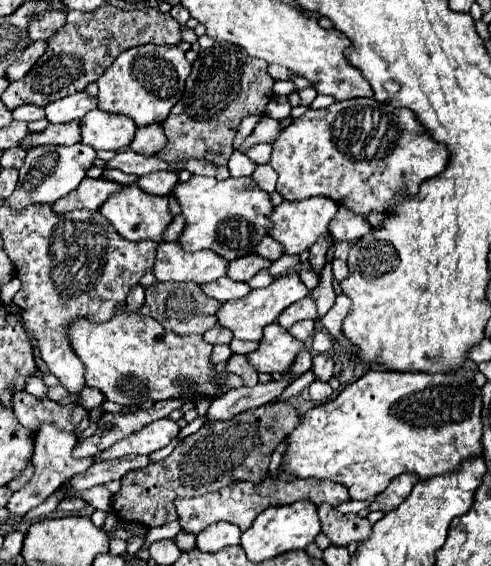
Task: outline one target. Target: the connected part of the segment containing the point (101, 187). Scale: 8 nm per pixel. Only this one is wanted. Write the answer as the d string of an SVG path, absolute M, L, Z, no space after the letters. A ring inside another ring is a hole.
M83 178L79 188L75 188L75 192L71 192L71 196L63 196L63 200L57 200L51 206L51 210L55 210L55 214L67 214L77 208L87 208L87 210L95 212L119 188L121 188L121 184L109 182L103 178L97 178L97 180Z

